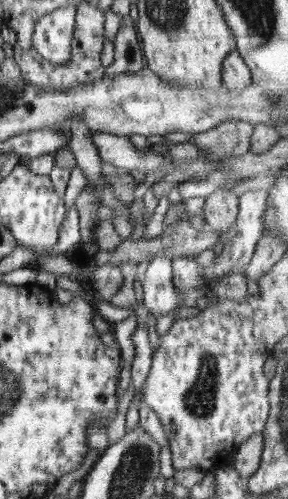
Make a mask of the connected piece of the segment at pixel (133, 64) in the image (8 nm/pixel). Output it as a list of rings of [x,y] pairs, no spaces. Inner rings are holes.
[[[121,16],[120,19],[122,19],[120,30],[113,40],[114,62],[105,69],[106,77],[122,73],[136,74],[142,71],[146,62],[134,22],[130,16],[128,18]]]

